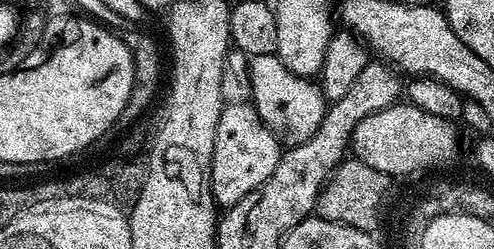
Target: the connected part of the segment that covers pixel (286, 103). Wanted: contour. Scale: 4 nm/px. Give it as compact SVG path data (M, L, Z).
M276 54L250 58L249 80L251 105L259 112L263 124L267 124L269 131L277 135L278 139L294 146L303 144L325 119L327 99L322 94L320 85L288 70Z

